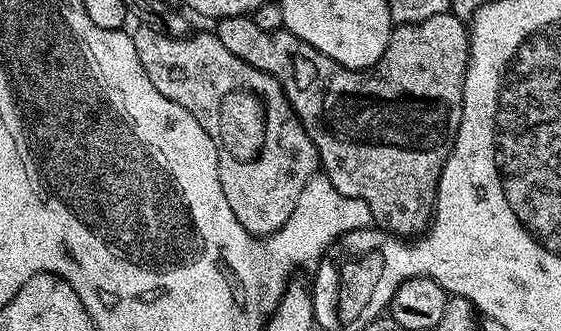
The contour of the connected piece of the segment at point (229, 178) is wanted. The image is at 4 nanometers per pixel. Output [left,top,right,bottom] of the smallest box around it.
[132,25,320,238]

